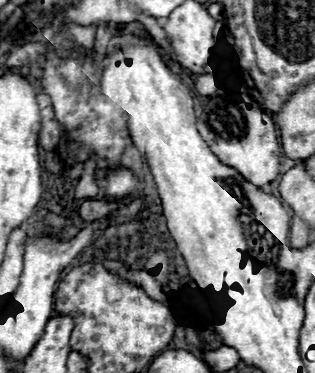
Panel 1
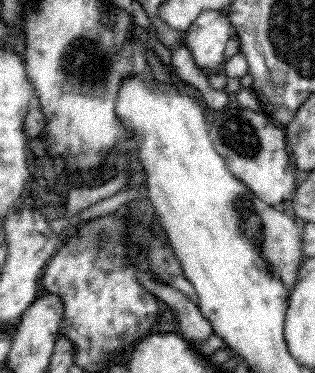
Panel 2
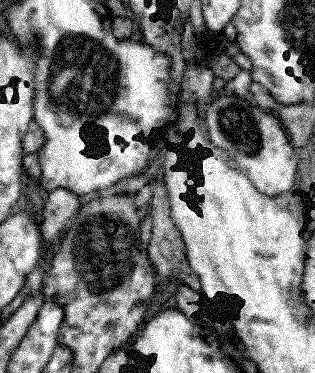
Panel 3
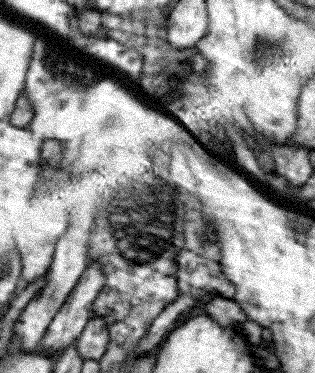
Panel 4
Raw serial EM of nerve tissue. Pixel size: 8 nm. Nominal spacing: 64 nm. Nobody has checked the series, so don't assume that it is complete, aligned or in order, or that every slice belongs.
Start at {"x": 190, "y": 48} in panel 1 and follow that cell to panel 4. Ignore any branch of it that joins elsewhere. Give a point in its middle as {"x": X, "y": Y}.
{"x": 188, "y": 23}

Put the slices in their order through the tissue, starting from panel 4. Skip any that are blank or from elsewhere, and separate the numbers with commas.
4, 3, 2, 1

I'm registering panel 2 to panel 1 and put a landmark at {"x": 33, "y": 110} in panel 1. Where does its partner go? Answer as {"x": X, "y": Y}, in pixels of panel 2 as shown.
{"x": 19, "y": 96}

